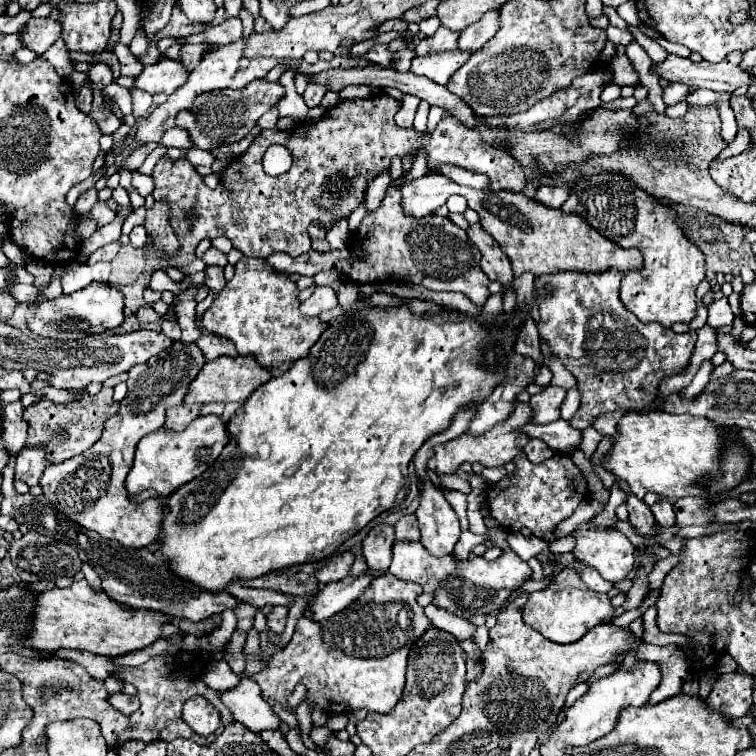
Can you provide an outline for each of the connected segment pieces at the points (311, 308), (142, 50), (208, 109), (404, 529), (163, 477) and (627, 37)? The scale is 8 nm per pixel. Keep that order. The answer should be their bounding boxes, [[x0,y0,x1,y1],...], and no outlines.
[[301,287,337,317],[131,31,149,57],[175,79,285,151],[395,513,421,541],[125,415,229,497],[606,24,634,46]]

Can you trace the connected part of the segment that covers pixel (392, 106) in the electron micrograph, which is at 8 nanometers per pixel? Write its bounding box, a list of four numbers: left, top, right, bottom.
[153,95,527,269]

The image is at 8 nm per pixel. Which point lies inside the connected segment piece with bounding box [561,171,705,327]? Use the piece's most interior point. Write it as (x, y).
(663, 291)

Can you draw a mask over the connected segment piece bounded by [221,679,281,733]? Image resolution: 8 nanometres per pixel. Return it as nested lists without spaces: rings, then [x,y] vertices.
[[[241,679],[241,683],[221,693],[223,703],[231,709],[235,721],[243,723],[253,733],[261,733],[267,729],[279,729],[281,719],[261,697],[261,687],[253,679]]]

